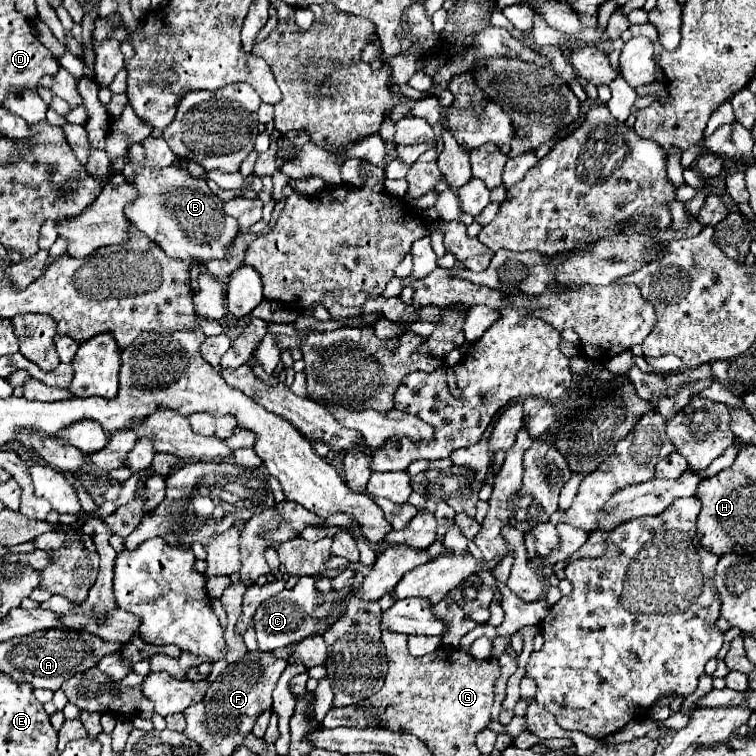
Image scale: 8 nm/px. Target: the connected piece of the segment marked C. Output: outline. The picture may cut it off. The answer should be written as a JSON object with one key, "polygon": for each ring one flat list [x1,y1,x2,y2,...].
{"polygon":[[301,577,293,589,285,589,279,595,261,603,255,613,255,631,257,631,259,649,275,651,279,647,293,645,295,641,301,641,313,633,323,633,325,621,313,619,313,609,317,607,317,599,319,599,319,589,315,587,315,579]]}

